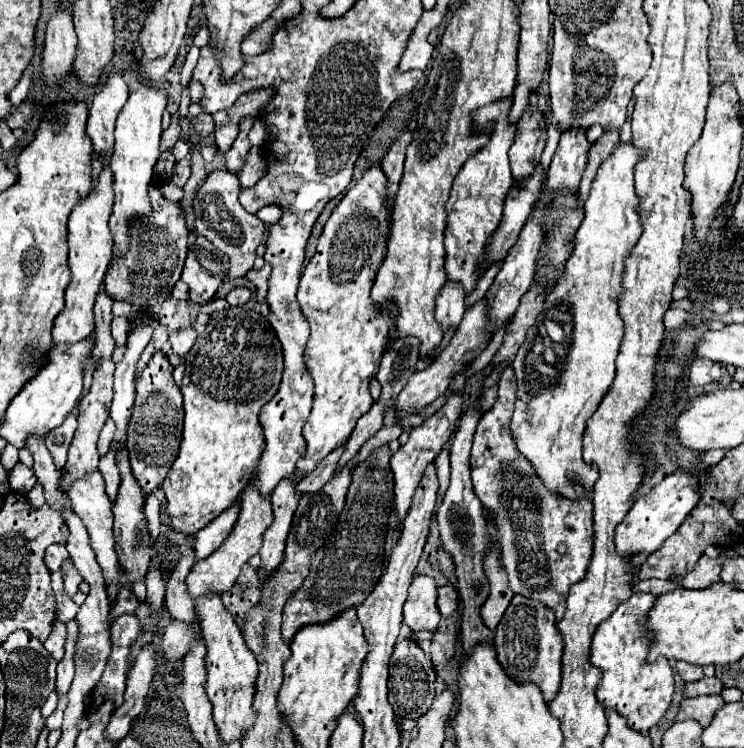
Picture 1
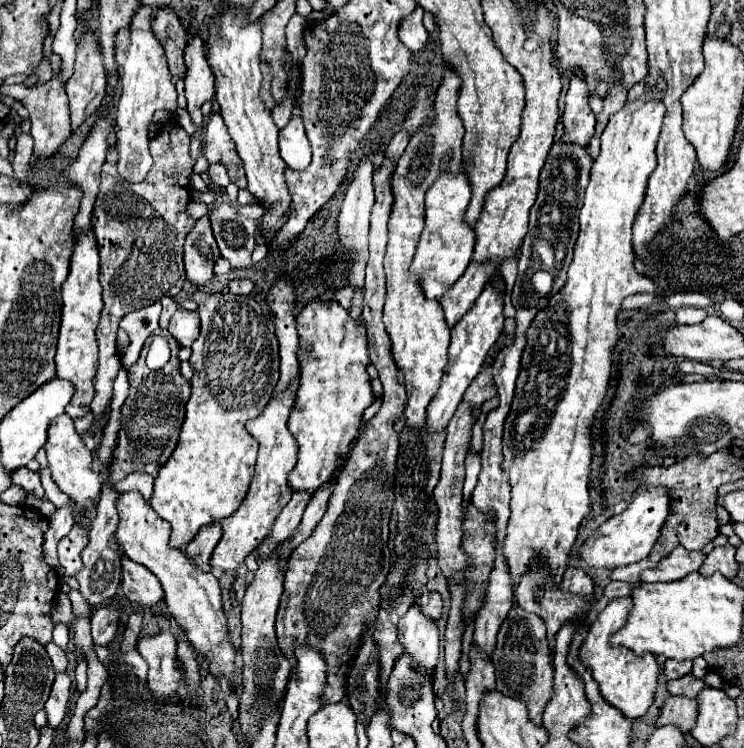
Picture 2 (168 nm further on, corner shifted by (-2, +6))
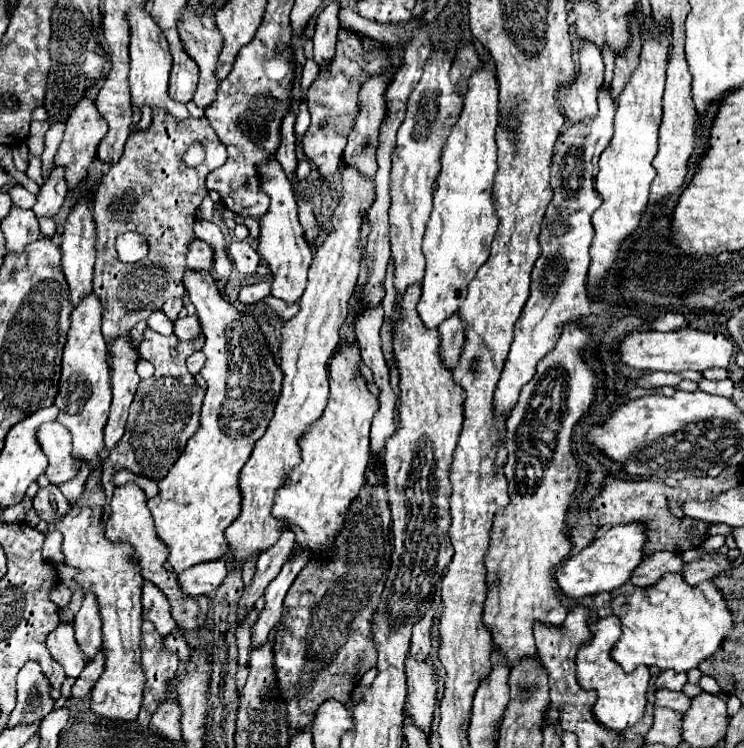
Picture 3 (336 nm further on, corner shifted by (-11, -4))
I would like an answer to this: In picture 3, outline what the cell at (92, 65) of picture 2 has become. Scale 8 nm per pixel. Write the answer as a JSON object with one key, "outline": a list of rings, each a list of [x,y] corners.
{"outline":[[[84,95],[84,97],[76,103],[76,107],[74,107],[70,119],[66,121],[64,141],[62,141],[62,145],[58,147],[58,153],[56,153],[56,157],[54,157],[54,163],[56,163],[56,165],[64,165],[64,167],[66,167],[66,181],[68,181],[68,187],[70,187],[70,189],[74,189],[82,179],[86,179],[86,171],[88,171],[88,167],[90,167],[90,163],[92,163],[92,159],[94,159],[94,155],[96,155],[96,147],[98,147],[100,139],[106,135],[106,131],[108,131],[108,123],[106,123],[104,117],[98,113],[94,99],[90,99],[88,95]]]}

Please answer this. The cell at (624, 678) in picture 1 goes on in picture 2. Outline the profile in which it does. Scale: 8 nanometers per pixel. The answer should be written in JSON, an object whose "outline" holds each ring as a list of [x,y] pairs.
{"outline":[[[629,597],[609,601],[609,605],[589,625],[587,639],[583,641],[581,651],[579,651],[579,661],[585,667],[591,667],[593,669],[593,679],[599,685],[601,697],[609,705],[617,707],[627,719],[633,721],[633,719],[641,717],[649,709],[649,705],[653,701],[653,695],[655,695],[655,689],[657,689],[659,667],[657,667],[655,657],[651,654],[639,657],[639,655],[631,653],[629,649],[613,649],[609,645],[611,635],[625,625],[627,615],[629,615],[629,609],[631,609],[631,599]]]}

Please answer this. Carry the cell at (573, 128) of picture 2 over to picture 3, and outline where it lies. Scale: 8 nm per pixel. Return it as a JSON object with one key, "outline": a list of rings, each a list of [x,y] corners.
{"outline":[[[584,43],[578,59],[576,81],[560,91],[560,103],[572,123],[580,123],[598,113],[598,93],[604,81],[604,61],[592,43]]]}

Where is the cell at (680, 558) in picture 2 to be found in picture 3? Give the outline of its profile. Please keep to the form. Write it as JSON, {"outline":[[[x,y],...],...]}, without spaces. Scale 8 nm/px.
{"outline":[[[660,551],[660,553],[644,557],[644,563],[640,563],[630,583],[634,583],[636,587],[652,587],[666,573],[682,573],[682,571],[684,571],[684,561],[678,553]]]}

